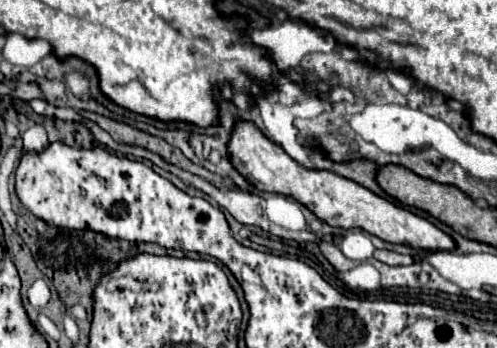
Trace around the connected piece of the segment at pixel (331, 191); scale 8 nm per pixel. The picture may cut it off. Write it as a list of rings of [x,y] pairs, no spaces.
[[[236,121],[230,141],[226,143],[228,159],[234,165],[234,169],[256,189],[270,191],[270,193],[282,193],[298,203],[306,205],[318,219],[332,227],[344,227],[344,229],[364,229],[384,241],[390,243],[404,243],[416,249],[432,249],[432,251],[450,251],[454,249],[452,237],[448,237],[444,231],[434,227],[430,221],[410,213],[404,207],[398,207],[390,203],[384,197],[378,197],[376,193],[368,191],[366,187],[344,179],[332,171],[324,169],[306,169],[298,161],[294,161],[282,147],[272,143],[252,121]]]

